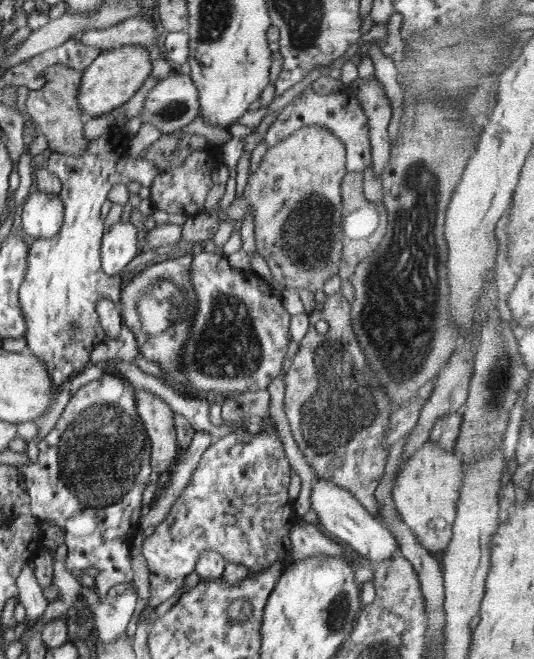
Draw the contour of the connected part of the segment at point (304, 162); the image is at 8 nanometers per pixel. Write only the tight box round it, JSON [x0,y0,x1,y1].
[218,126,347,292]

